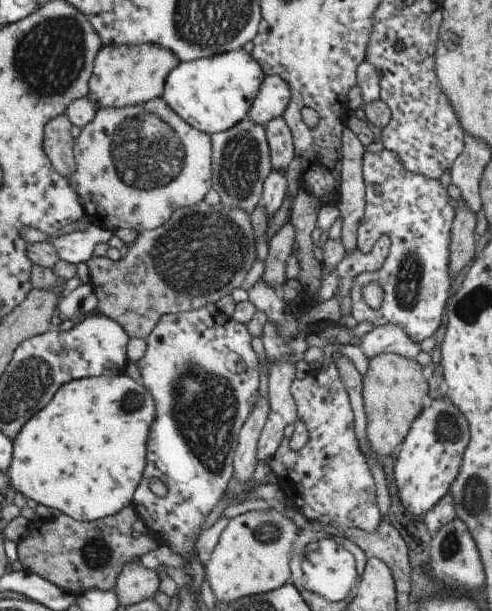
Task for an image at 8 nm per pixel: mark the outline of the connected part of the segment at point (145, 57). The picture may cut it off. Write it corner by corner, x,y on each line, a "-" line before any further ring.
160,44
104,45
95,61
88,96
97,109
145,104
164,95
170,72
180,63
171,49

